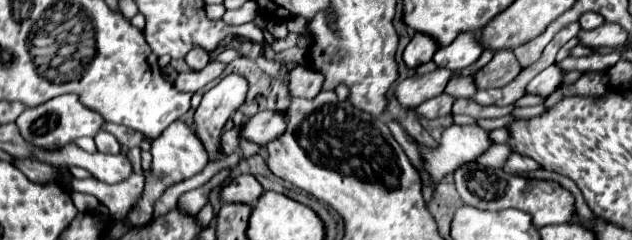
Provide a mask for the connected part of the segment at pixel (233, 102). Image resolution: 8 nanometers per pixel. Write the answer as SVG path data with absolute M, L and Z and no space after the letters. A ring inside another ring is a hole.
M231 73L211 87L195 111L195 131L209 151L211 159L222 157L220 139L227 119L245 103L249 81L243 75Z

